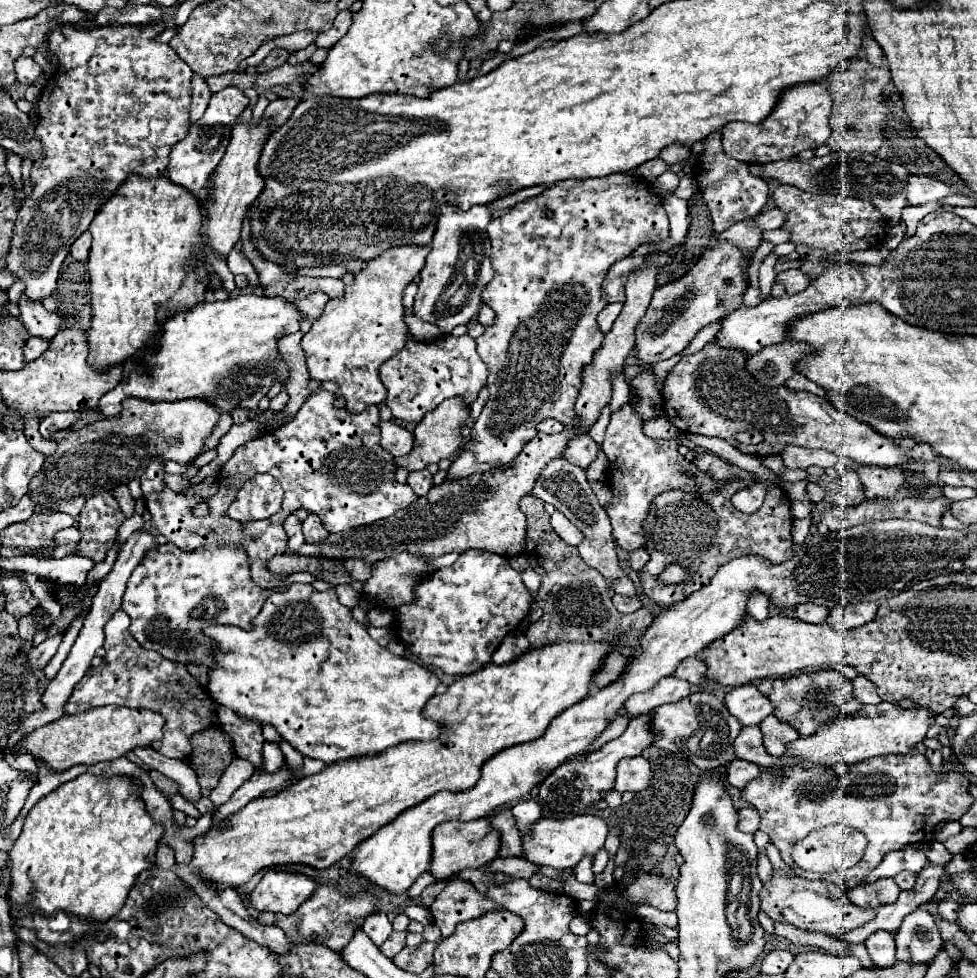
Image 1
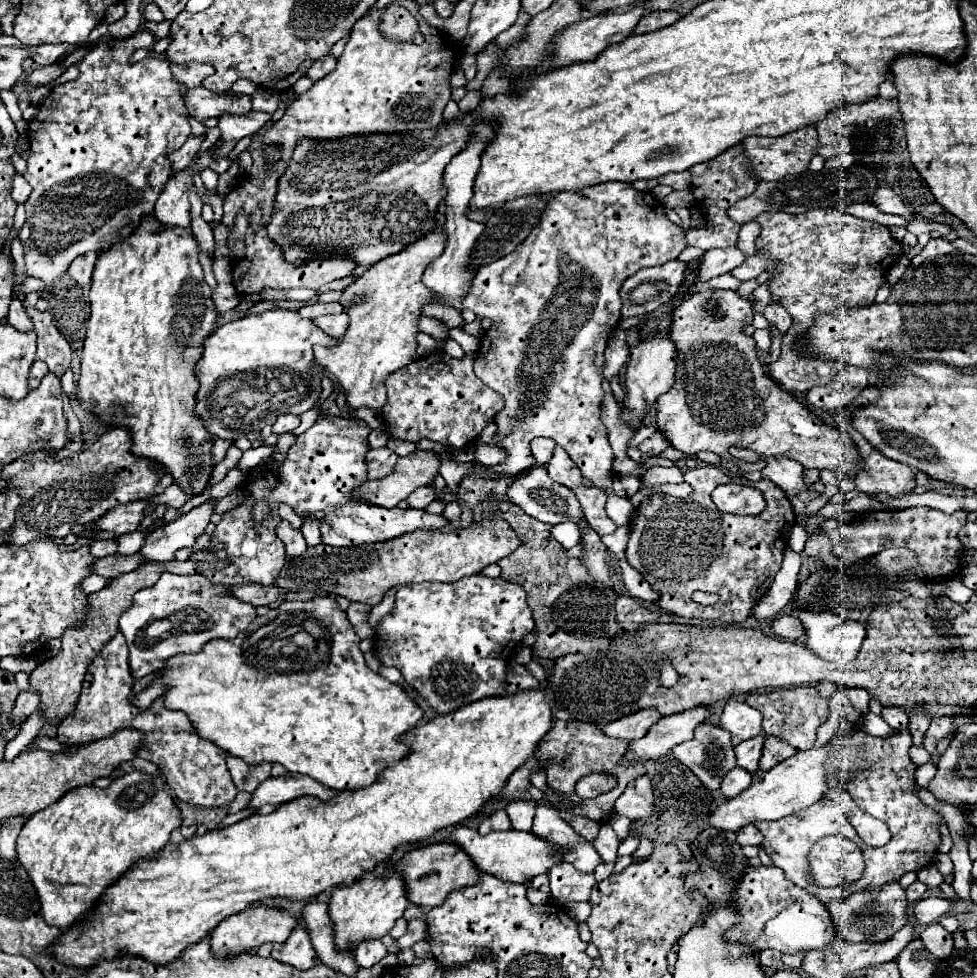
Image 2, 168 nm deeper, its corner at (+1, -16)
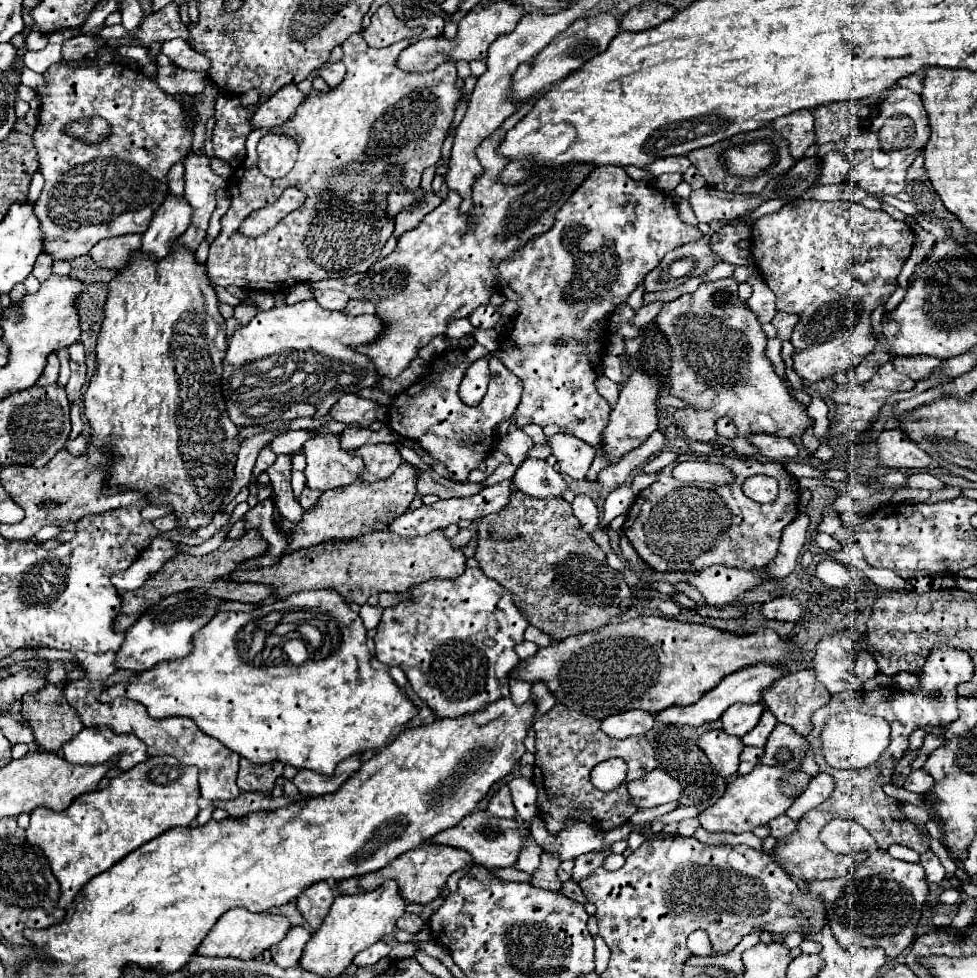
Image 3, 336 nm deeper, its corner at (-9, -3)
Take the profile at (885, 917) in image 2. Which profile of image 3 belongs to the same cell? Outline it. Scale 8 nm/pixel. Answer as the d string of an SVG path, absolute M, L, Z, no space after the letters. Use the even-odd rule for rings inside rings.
M874 851L854 873L836 881L810 881L808 889L826 901L826 919L844 947L882 947L888 959L900 955L916 933L922 905L928 895L924 867Z

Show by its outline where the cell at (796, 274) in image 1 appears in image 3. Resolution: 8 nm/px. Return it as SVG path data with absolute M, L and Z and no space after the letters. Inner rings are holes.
M778 311L772 319L772 325L778 329L778 337L784 341L784 339L790 339L790 333L794 329L794 325L798 323L798 317L792 315L792 313L784 313L784 311Z

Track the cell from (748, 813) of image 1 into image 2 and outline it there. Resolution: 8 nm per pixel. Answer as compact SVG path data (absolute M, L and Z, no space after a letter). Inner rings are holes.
M750 824L750 826L742 828L742 830L738 830L738 832L736 832L736 838L738 838L738 844L740 844L740 846L744 846L744 844L760 846L760 844L762 844L762 840L764 840L762 832L760 832L754 824Z

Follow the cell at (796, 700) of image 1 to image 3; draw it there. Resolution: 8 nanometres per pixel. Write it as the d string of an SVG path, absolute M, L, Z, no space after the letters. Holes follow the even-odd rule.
M804 669L804 671L796 671L786 677L776 679L768 689L762 691L762 701L774 713L778 723L786 723L786 725L794 727L800 735L806 737L814 729L814 725L810 721L812 713L830 701L830 693L826 691L826 687L822 683L816 681L816 675L812 669Z

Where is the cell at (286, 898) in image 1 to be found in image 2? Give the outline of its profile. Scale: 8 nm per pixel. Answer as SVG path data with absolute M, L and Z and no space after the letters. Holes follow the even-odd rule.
M262 904L258 906L252 906L244 912L238 912L238 914L232 914L230 918L224 918L212 932L210 932L210 948L212 948L212 954L218 956L218 958L236 958L240 956L242 952L250 952L254 948L260 948L264 942L284 942L290 932L294 930L296 926L296 920L286 914L284 910L276 910L276 908L266 908Z

